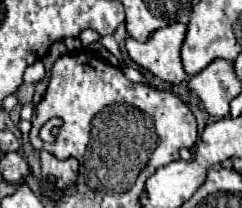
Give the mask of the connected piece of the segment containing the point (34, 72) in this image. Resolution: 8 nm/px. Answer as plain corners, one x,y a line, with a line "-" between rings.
41,60
39,62
33,62
29,65
23,75
24,82
38,82
40,81
46,73
45,66

